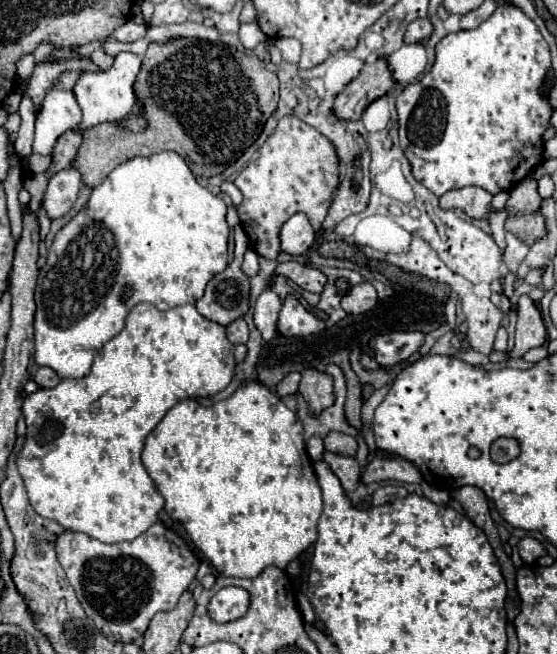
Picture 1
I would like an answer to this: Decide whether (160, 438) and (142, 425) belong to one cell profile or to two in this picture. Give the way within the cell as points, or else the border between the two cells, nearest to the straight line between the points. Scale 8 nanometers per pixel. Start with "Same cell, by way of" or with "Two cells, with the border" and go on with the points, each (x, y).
Two cells, with the border (151, 477), (141, 459), (145, 441), (153, 432), (153, 429), (161, 422), (161, 419), (179, 403)

